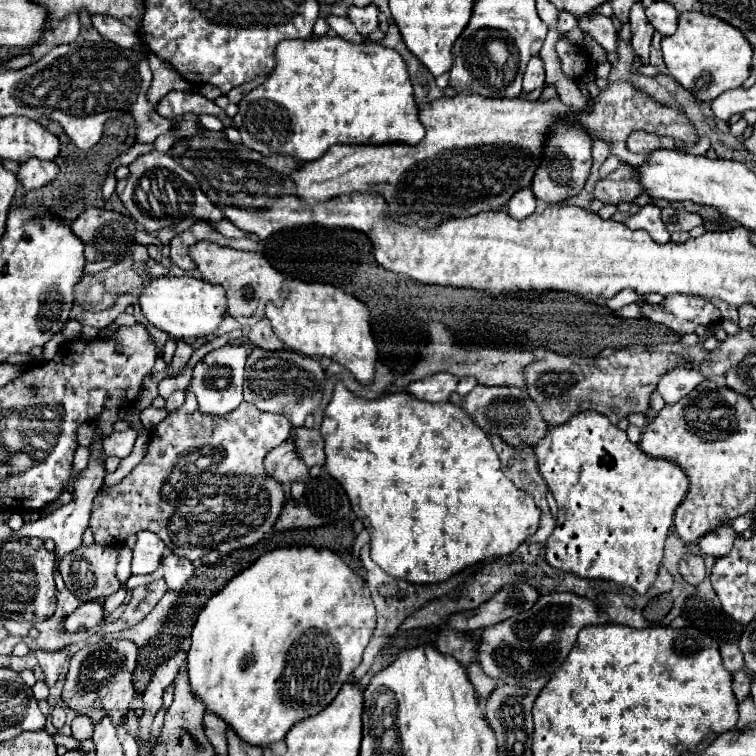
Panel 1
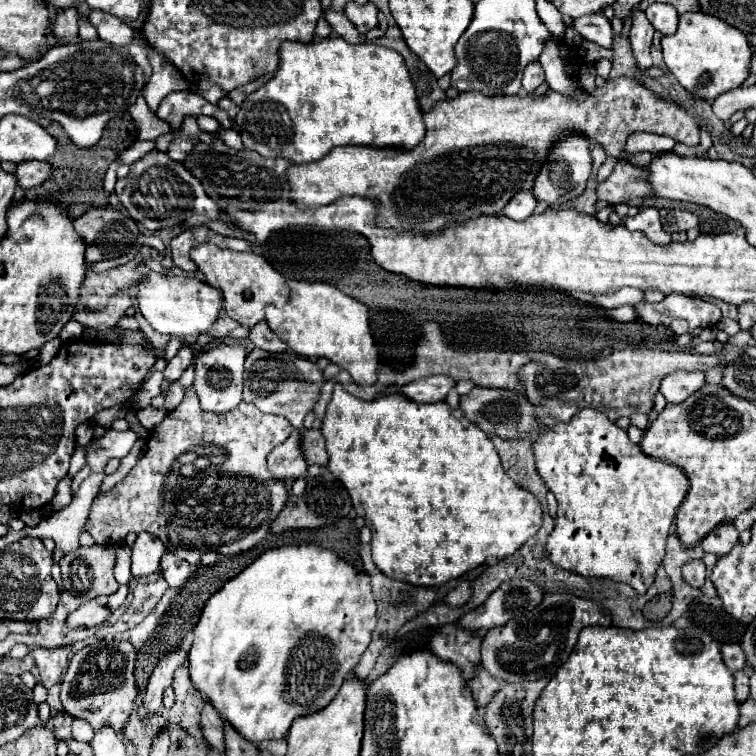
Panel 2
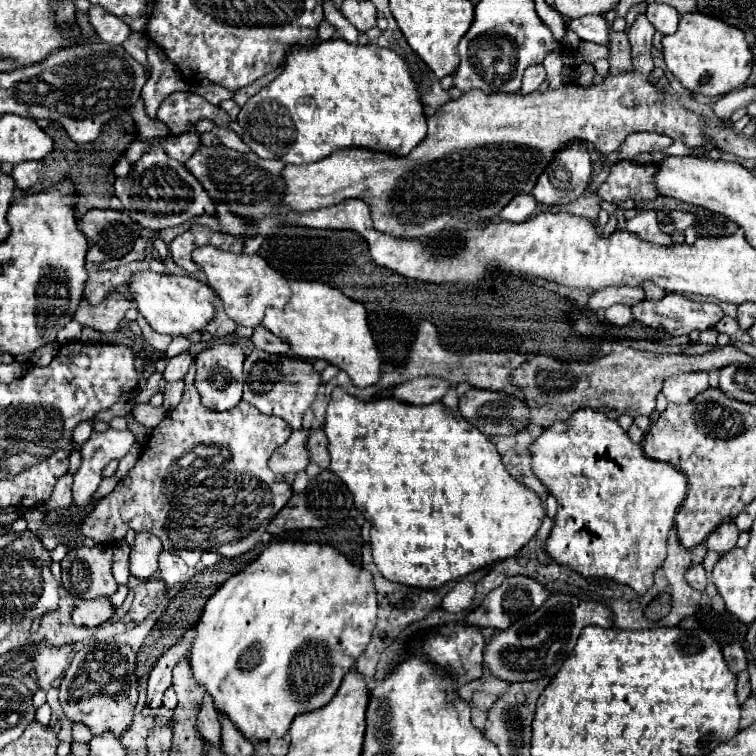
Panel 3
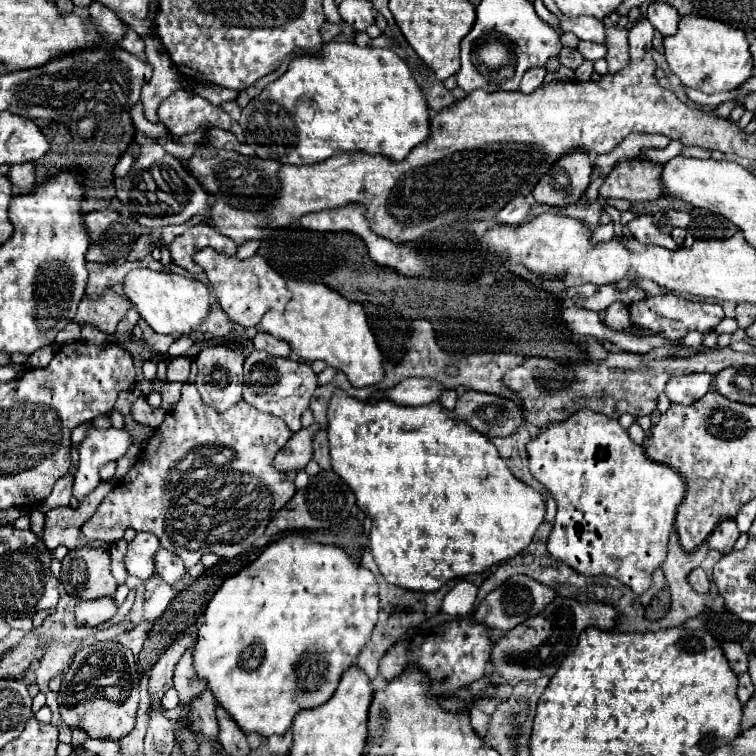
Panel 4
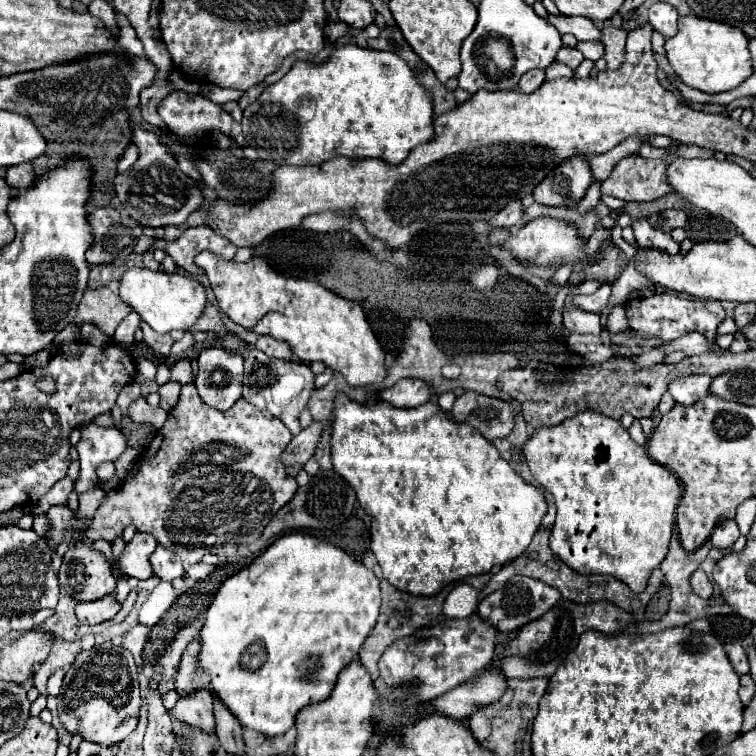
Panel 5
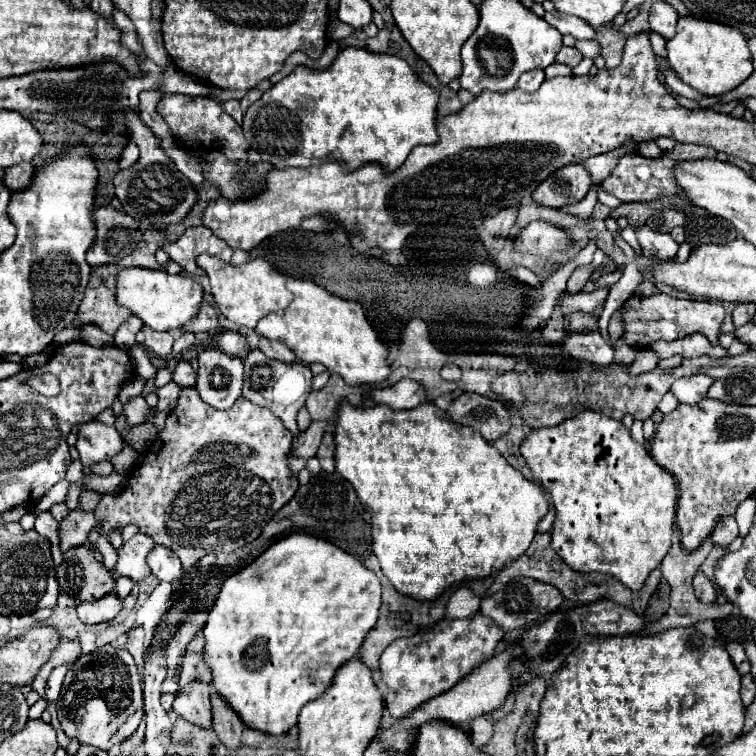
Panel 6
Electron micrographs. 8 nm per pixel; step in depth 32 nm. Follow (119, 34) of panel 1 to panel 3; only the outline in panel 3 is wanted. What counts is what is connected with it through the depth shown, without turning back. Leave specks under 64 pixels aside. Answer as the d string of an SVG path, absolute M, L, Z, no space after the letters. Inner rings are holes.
M92 6L88 10L88 16L90 16L90 24L94 26L94 30L102 42L122 44L130 34L130 28L118 16L110 14L102 6Z

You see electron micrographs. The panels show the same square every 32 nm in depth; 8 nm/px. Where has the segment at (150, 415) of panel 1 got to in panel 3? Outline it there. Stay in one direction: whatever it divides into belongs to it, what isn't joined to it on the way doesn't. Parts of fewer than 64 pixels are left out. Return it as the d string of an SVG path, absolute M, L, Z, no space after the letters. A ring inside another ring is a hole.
M136 402L134 408L132 408L132 416L146 428L156 428L164 416L166 416L166 410L164 408L154 408L150 404L140 404Z

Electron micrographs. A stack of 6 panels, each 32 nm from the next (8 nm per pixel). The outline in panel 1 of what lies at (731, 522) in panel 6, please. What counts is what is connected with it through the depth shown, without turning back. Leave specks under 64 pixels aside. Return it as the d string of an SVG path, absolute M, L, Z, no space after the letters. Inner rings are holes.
M722 524L720 528L716 528L716 530L708 532L706 536L702 536L698 540L698 546L700 546L700 550L704 554L720 558L720 556L724 556L724 554L728 554L732 550L734 538L736 538L734 528L730 524Z

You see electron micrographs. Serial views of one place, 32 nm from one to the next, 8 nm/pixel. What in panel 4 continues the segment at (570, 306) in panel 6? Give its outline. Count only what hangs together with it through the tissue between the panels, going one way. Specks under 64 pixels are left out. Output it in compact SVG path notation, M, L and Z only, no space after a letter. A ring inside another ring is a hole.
M604 286L604 288L598 288L598 292L594 296L582 298L582 308L592 310L592 312L602 312L612 302L618 302L618 294L616 294L614 286Z

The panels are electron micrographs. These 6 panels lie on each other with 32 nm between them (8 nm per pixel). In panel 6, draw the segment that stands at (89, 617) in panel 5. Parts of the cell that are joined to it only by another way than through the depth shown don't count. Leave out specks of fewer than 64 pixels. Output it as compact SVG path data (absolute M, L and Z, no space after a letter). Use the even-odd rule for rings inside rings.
M110 592L108 596L102 596L94 602L82 602L78 606L78 616L84 624L100 624L110 622L114 616L122 610L122 600L116 596L116 592Z

